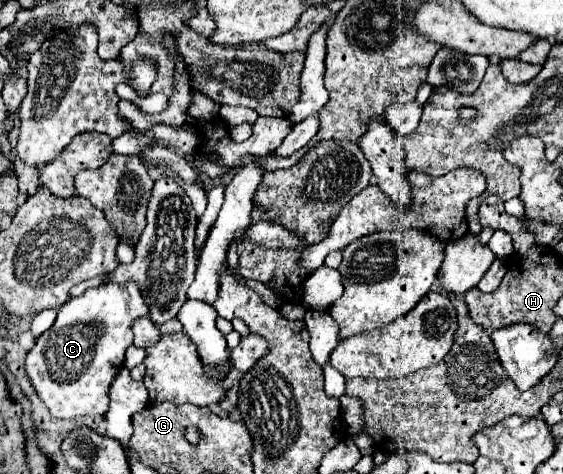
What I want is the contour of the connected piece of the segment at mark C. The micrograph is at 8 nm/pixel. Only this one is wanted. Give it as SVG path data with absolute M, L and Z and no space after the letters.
M134 282L90 288L58 310L56 322L36 340L24 362L26 376L52 416L102 416L108 410L110 382L122 370L124 352L132 344L132 320L146 314L148 308Z

